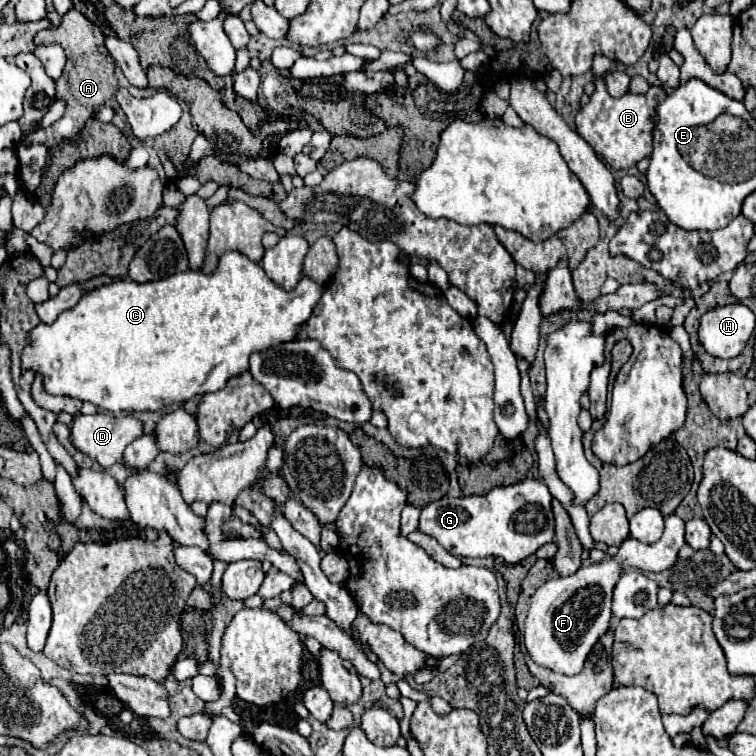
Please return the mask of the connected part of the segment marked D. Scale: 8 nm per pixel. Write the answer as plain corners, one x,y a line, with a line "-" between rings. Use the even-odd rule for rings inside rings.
77,414
73,424
71,424
71,444
87,454
91,460
99,462
103,468
109,468
113,464
119,462
119,454
123,454
123,446
127,446
127,442
133,442
135,438
139,438
139,434
143,434
143,424
133,416
133,414
93,414
93,416
83,416

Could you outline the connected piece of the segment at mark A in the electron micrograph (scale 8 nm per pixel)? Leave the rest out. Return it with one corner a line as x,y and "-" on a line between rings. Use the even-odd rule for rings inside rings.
71,8
63,16
59,28
37,32
35,44
59,44
65,50
67,68
61,78
65,84
55,86
55,96
65,102
65,114
53,126
27,136
26,144
43,144
47,148
55,148
61,140
77,138
85,122
93,118
101,106
111,106
115,112
121,112
119,106
115,106
115,92
119,90
119,66
115,64
109,50
105,50
105,36
101,28
89,22
79,10

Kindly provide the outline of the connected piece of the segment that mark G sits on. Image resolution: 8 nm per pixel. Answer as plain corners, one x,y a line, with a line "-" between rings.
525,478
513,486
493,488
485,496
443,496
441,500
421,508
417,530
435,538
455,556
499,556
509,564
519,564
529,554
535,554
545,542
553,542
555,522
551,500
553,496
549,494
547,486
535,478

